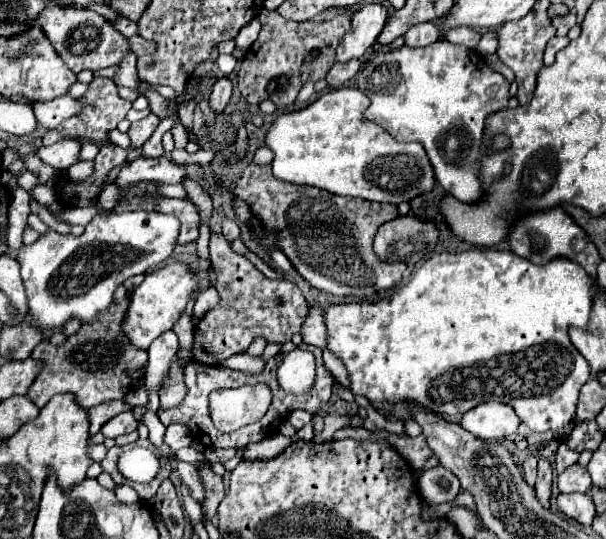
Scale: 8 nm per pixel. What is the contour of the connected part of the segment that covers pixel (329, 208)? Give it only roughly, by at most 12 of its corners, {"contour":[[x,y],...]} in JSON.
{"contour":[[250,164],[234,194],[316,290],[364,298],[406,264],[372,252],[394,204]]}

